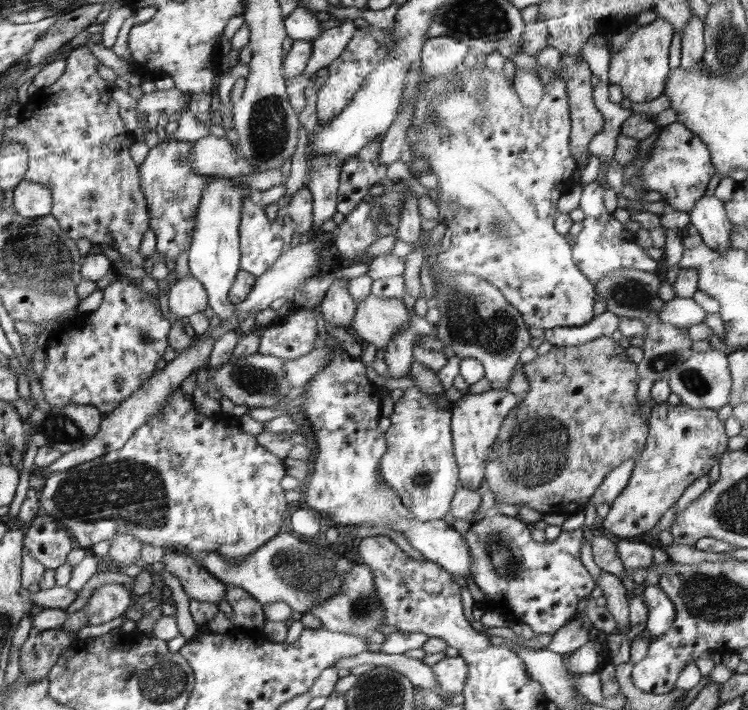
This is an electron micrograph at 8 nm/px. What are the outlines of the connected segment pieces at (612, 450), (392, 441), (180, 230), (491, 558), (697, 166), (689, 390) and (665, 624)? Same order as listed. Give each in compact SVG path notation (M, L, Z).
M601 337L592 340L582 346L552 347L547 354L538 355L534 360L522 365L522 372L528 379L530 389L522 401L518 403L505 418L501 426L500 436L494 441L492 449L488 451L489 460L486 460L484 489L490 489L495 496L495 500L501 503L526 504L541 513L545 514L565 514L584 510L590 498L604 484L609 472L618 468L618 465L625 464L625 461L632 457L640 457L640 453L646 448L649 440L650 426L640 418L640 404L636 398L636 382L638 382L638 372L636 372L636 362L626 360L626 350L616 344L611 337Z
M413 387L404 389L404 394L395 402L389 418L391 426L386 431L389 449L381 460L381 470L379 470L381 480L400 495L402 505L410 509L410 517L425 523L444 518L447 512L451 512L453 498L461 483L460 467L456 463L454 445L452 445L452 406L442 410L442 406L438 407L437 399L433 395L423 394L417 387Z
M168 139L150 147L148 156L140 163L142 190L150 211L150 230L157 239L156 256L171 265L182 251L192 246L193 230L196 227L197 210L200 207L203 191L210 184L210 176L194 171L191 163L194 142Z
M492 510L486 517L472 522L470 529L464 532L473 554L473 579L478 590L484 594L484 610L502 613L510 623L528 624L535 634L554 634L562 628L576 613L576 604L590 595L596 581L582 565L580 548L584 540L582 528L562 530L552 541L534 542L530 528L518 516L502 515Z
M678 120L664 126L653 144L652 156L649 162L642 166L640 179L644 181L649 192L658 191L664 196L662 202L668 203L668 206L674 210L689 213L705 194L706 186L712 180L712 176L717 173L710 147L706 146L706 143L686 126L686 123Z
M711 349L707 352L693 352L686 361L671 370L668 384L674 394L678 394L682 403L690 408L711 408L718 410L728 404L728 395L732 389L732 378L728 368L728 355Z
M659 585L645 586L642 599L648 607L647 625L653 638L662 636L670 630L676 620L676 607L672 599Z

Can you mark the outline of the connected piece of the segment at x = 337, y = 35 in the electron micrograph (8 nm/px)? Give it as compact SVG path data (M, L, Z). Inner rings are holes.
M344 19L338 26L324 29L318 38L311 42L312 52L302 75L312 78L318 70L338 59L346 50L346 45L356 33L356 29L351 19Z

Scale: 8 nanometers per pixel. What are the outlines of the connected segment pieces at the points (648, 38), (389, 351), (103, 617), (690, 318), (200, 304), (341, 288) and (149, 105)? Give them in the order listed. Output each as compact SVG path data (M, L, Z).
M658 17L652 24L638 26L620 50L610 55L608 80L622 90L623 98L631 102L652 102L665 92L669 80L668 50L672 40L672 23Z
M404 329L386 346L383 359L388 365L388 378L402 378L408 376L408 371L410 371L412 361L414 361L412 353L416 336L416 332Z
M106 582L94 590L83 610L88 616L88 625L96 626L110 621L119 622L132 604L130 589L118 582Z
M675 297L664 301L660 309L660 322L688 330L690 326L703 322L706 315L706 311L694 299Z
M176 276L171 279L166 291L168 308L177 318L203 312L208 305L206 289L194 276L186 276L186 278Z
M346 278L334 280L320 304L325 322L330 322L331 325L346 331L351 329L352 317L356 311L354 298L348 293L348 287L346 287L348 282Z
M174 87L169 90L157 89L152 93L144 93L137 98L136 112L146 118L145 126L156 131L158 126L168 124L173 118L180 116L185 107L190 104L190 95Z

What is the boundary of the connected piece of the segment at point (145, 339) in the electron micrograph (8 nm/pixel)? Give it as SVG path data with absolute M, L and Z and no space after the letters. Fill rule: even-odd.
M122 275L102 292L103 299L98 309L78 315L72 324L67 324L67 328L57 329L49 335L43 349L46 365L40 384L44 400L51 406L92 405L103 415L113 412L118 404L133 396L154 376L156 362L165 356L162 352L169 348L169 333L172 329L170 320L162 315L160 305L152 300L149 293L132 284L128 276Z

